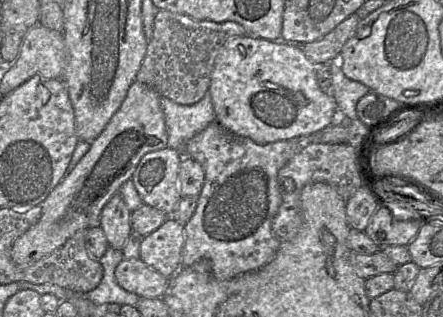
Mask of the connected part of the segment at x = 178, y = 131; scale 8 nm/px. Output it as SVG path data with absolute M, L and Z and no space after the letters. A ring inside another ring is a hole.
M209 91L197 103L181 105L160 98L168 135L167 147L183 151L185 144L216 120Z

